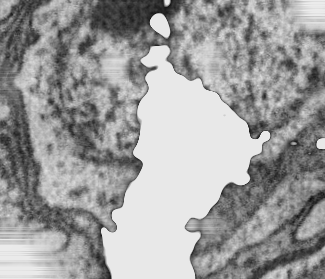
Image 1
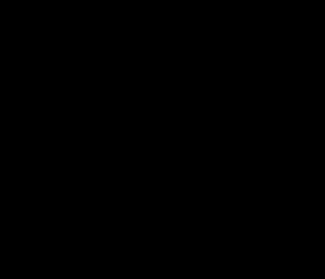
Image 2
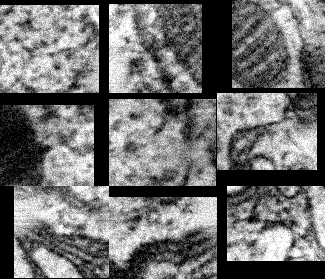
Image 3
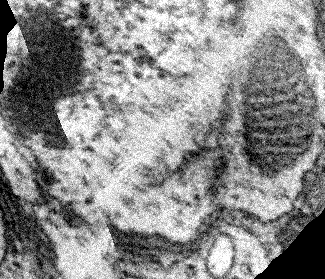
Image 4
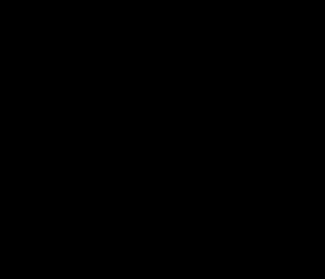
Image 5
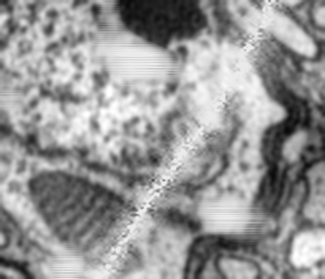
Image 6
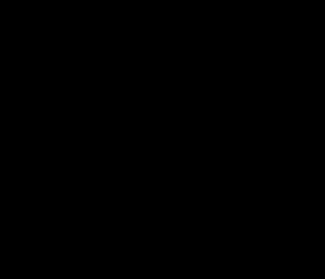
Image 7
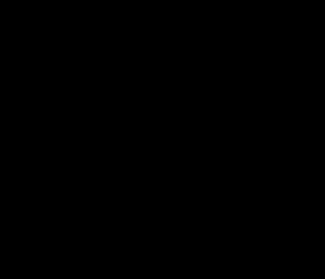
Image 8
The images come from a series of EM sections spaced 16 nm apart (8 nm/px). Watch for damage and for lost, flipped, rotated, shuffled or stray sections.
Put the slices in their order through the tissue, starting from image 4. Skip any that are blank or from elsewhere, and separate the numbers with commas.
4, 6, 3, 1

